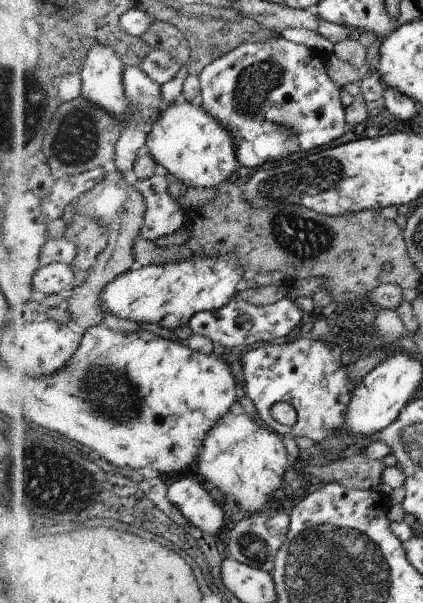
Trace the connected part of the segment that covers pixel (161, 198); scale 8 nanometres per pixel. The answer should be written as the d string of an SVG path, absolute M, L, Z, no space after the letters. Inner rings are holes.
M158 166L156 172L148 178L138 178L133 185L142 192L146 199L148 210L146 224L142 235L148 240L155 241L161 237L173 235L185 223L185 210L173 199L169 192L172 176L165 166Z

